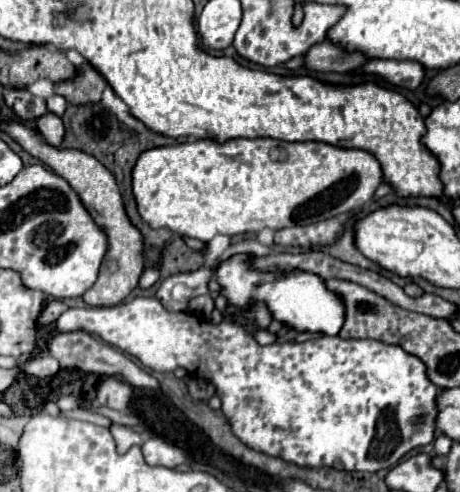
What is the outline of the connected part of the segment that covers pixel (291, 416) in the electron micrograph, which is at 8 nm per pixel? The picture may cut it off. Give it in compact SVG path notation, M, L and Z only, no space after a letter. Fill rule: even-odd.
M133 297L131 301L123 301L115 307L85 307L85 309L67 309L57 321L55 321L55 327L53 327L55 333L71 333L71 331L85 331L85 333L91 333L91 335L99 335L105 343L121 349L123 353L127 355L133 355L137 357L145 367L153 369L153 371L175 371L177 367L183 367L187 369L191 375L197 375L199 371L199 379L207 379L207 381L213 381L213 385L217 387L217 395L221 397L221 411L225 413L225 417L229 419L231 423L231 429L233 433L249 447L253 447L255 451L263 451L267 455L275 455L275 457L283 457L285 461L291 461L291 463L297 463L297 465L307 465L307 467L335 467L335 469L341 469L341 463L347 471L379 471L379 469L391 469L399 463L399 459L409 453L411 449L415 447L421 447L421 445L427 445L433 441L433 433L435 433L435 417L437 417L437 405L435 405L435 399L437 399L437 393L441 391L437 385L433 385L429 379L427 379L427 373L425 373L425 365L419 357L415 355L409 355L405 353L401 347L397 345L385 345L385 343L379 343L379 341L371 341L371 339L365 339L365 341L359 341L359 339L341 339L339 335L337 337L323 337L323 339L311 339L311 341L303 341L303 343L273 343L273 345L259 345L243 327L237 327L233 323L219 323L219 325L213 325L209 323L207 319L195 315L195 313L187 313L187 311L181 311L181 313L171 313L171 311L165 311L165 307L161 303L157 303L155 297Z

